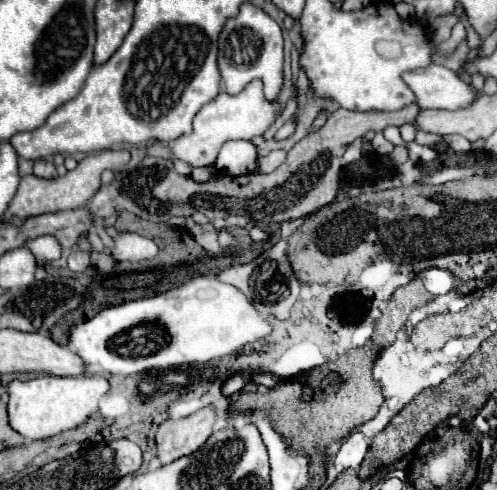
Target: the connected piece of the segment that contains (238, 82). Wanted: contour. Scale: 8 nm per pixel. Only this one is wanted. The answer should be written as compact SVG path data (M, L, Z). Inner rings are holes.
M251 2L241 4L239 14L225 22L225 28L219 36L217 64L223 78L223 92L233 96L241 92L251 80L261 80L265 100L277 100L283 90L283 60L283 32L279 24L259 6Z

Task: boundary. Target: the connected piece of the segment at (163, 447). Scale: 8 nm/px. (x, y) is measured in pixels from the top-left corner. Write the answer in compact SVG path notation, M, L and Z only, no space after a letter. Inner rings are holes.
M203 408L175 422L163 422L157 430L157 458L161 464L171 464L181 456L193 454L211 436L213 424L215 414L211 408Z

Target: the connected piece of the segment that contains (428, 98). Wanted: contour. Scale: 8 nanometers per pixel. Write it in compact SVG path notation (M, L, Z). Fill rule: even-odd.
M439 64L409 70L403 74L403 82L415 92L419 108L457 110L469 106L477 96L469 82Z

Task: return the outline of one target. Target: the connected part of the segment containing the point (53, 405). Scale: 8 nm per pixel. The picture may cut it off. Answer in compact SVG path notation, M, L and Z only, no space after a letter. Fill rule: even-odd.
M82 373L86 376L41 376L29 382L13 380L9 384L9 424L23 438L37 442L61 432L73 430L87 422L97 410L101 398L109 392L109 382L103 374Z

